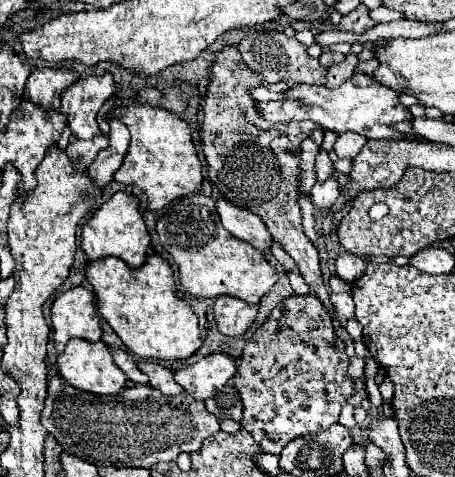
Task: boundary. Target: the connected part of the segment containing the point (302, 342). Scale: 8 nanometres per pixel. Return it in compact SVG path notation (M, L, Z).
M314 294L290 296L282 300L266 318L266 322L248 340L240 358L234 386L244 402L242 426L264 448L264 452L280 454L282 448L296 436L318 434L338 422L340 410L354 396L354 378L348 376L350 358L344 352L344 344L338 340L330 312Z

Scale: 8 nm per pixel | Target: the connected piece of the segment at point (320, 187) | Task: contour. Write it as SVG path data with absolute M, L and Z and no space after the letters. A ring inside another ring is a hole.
M328 178L326 182L316 182L310 190L310 200L318 212L328 212L332 204L338 200L338 196L338 182L332 178Z

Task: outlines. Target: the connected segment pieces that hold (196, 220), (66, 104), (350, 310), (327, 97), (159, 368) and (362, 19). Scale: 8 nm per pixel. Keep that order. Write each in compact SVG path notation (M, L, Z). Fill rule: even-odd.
M204 194L176 200L174 206L158 220L156 232L162 248L178 264L180 286L194 298L218 298L228 294L256 304L278 280L276 270L256 248L236 240L236 236L220 224L214 200Z
M104 72L104 76L76 80L64 90L60 112L68 114L68 124L78 138L92 138L94 134L100 134L96 114L114 92L116 84L110 72Z
M330 294L330 300L342 322L354 318L354 300L350 294Z
M354 72L350 80L346 80L342 86L334 90L328 90L324 86L300 84L300 86L292 86L286 92L286 96L288 98L284 102L258 102L260 114L270 122L312 120L326 130L334 130L338 134L352 130L370 140L378 140L378 138L404 140L404 136L400 136L400 132L394 130L394 124L400 120L414 120L410 110L404 104L400 104L398 92L392 92L392 88L378 84L376 80L372 80L372 76L360 72Z
M140 360L138 362L138 368L150 378L150 386L152 388L158 388L162 394L176 396L176 394L182 394L184 392L184 388L180 388L180 384L176 384L174 372L168 370L168 368L164 368L162 364Z
M360 4L356 10L352 10L350 14L346 14L338 26L338 30L344 32L354 32L354 34L364 34L368 30L372 30L376 26L376 22L370 18L370 10Z

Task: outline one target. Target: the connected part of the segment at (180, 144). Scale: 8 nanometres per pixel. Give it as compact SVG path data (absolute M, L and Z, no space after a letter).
M118 106L110 112L110 118L122 120L130 134L130 148L122 166L114 174L114 180L126 186L136 186L148 200L148 210L160 210L176 198L200 192L202 188L202 164L192 142L192 130L176 114L160 106Z

